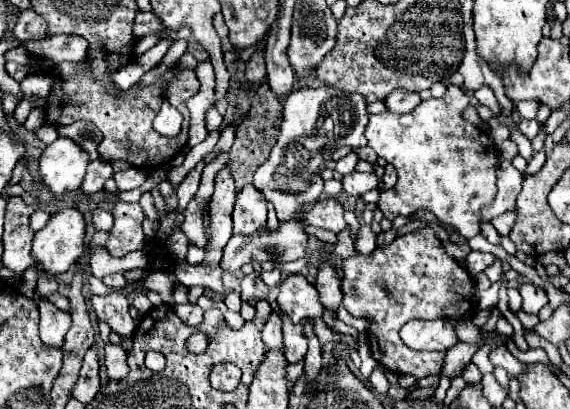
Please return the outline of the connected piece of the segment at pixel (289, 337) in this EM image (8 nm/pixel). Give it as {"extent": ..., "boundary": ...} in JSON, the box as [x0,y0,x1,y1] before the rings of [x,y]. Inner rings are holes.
{"extent":[282,315,308,363],"boundary":[[[282,315],[282,331],[284,331],[284,353],[286,353],[288,363],[296,363],[304,359],[306,349],[308,349],[304,323],[292,323],[286,315]]]}

